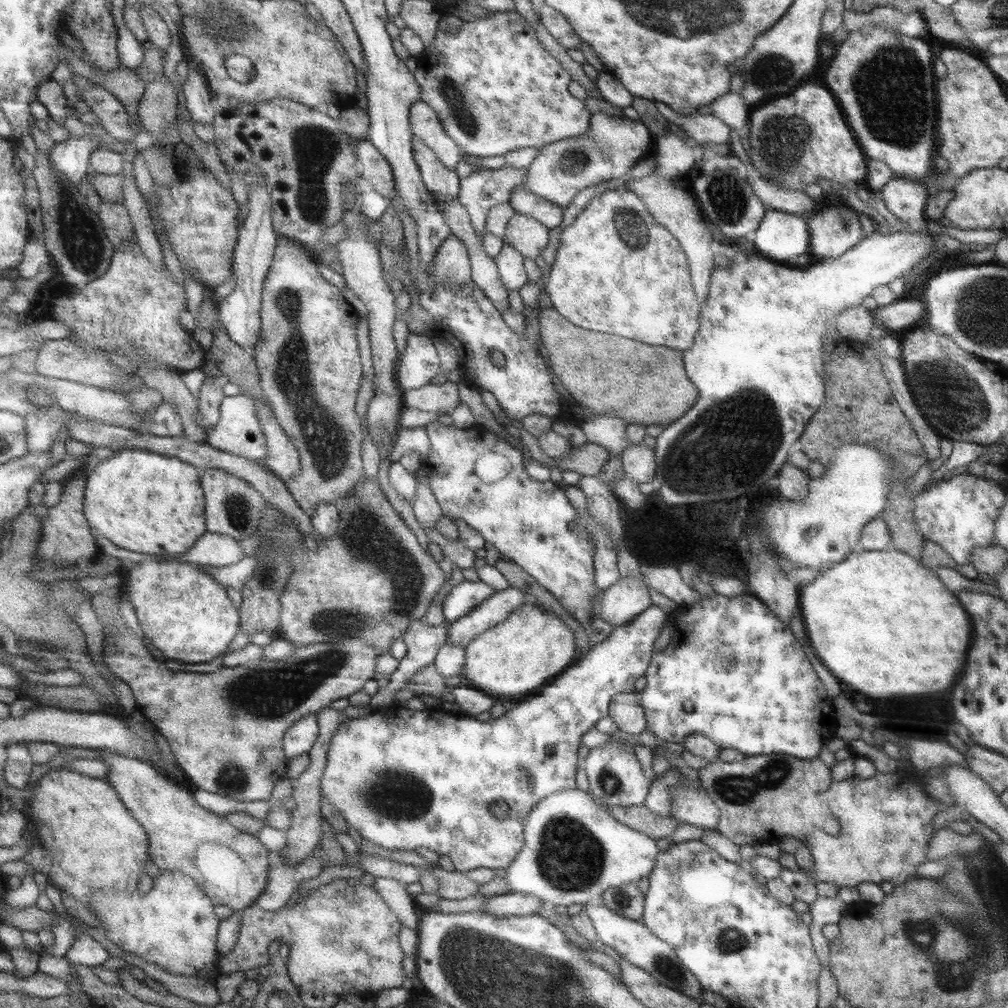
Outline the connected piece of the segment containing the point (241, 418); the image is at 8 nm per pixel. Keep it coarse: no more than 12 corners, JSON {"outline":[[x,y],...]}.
{"outline":[[227,396],[209,443],[264,462],[268,435],[257,402]]}

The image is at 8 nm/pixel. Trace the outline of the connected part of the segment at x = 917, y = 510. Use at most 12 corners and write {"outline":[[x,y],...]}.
{"outline":[[970,473],[915,496],[923,540],[958,565],[996,544],[1007,490]]}

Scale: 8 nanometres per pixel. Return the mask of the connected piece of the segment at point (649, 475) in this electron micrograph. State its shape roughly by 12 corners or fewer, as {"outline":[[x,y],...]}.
{"outline":[[630,445],[623,472],[638,484],[655,478],[654,450]]}

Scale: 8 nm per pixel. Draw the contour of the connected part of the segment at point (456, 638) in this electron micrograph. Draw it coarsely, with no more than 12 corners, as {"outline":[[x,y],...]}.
{"outline":[[496,591],[475,612],[452,623],[447,642],[467,649],[534,596]]}

